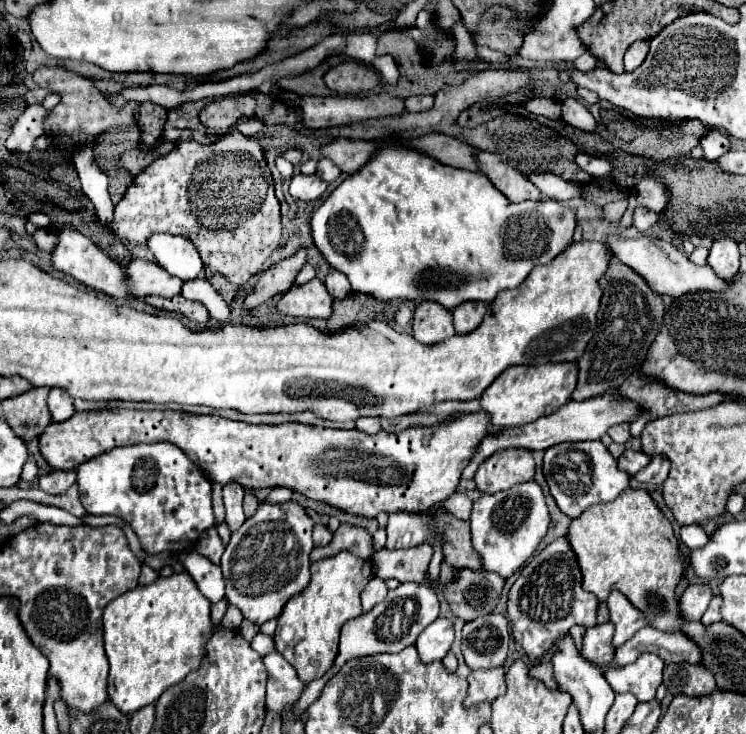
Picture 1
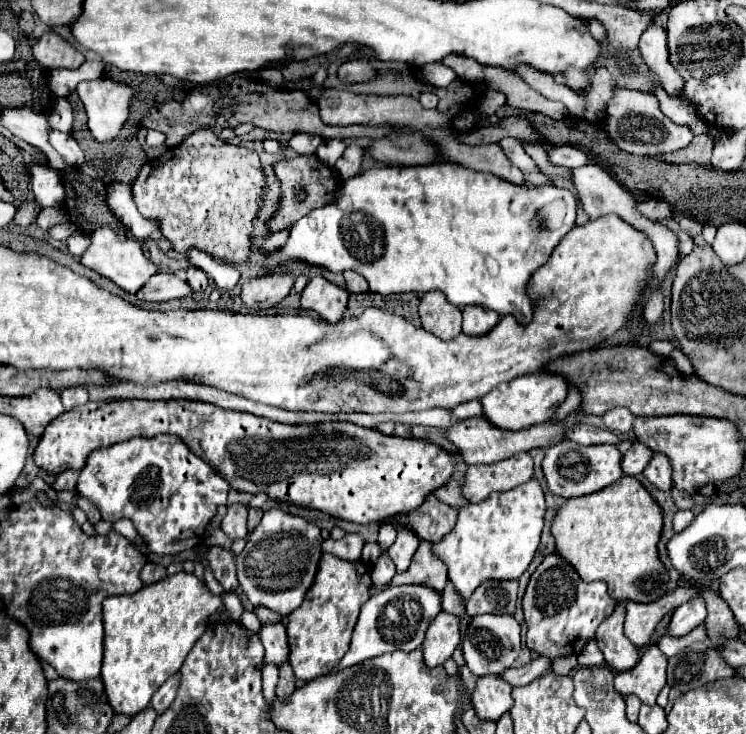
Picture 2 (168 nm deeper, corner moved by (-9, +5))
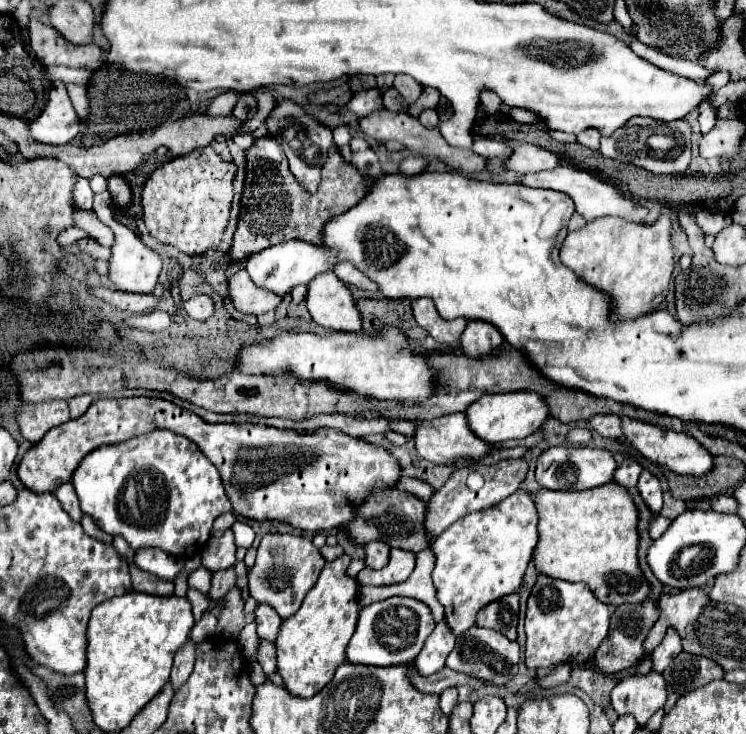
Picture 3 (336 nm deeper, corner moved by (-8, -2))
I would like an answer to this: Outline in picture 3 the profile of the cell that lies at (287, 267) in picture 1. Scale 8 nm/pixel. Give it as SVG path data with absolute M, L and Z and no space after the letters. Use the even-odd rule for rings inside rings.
M242 270L242 272L238 272L238 274L234 274L230 278L228 290L230 290L230 298L232 298L234 308L238 312L242 312L242 314L260 316L264 312L274 310L282 302L282 296L258 288L250 280L250 276L246 274L246 270Z

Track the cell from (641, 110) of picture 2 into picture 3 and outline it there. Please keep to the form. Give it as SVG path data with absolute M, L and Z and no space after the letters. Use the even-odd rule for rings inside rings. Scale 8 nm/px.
M630 118L618 132L612 136L600 138L600 152L606 158L614 158L620 162L634 164L638 168L650 170L654 174L680 174L686 172L690 166L690 124L676 120L676 122L662 122L652 118Z

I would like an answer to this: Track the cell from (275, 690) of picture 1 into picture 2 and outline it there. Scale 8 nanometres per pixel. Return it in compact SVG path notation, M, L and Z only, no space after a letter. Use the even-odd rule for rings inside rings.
M281 621L263 623L259 629L259 637L265 647L265 661L279 665L289 657L287 633L285 633L285 625Z

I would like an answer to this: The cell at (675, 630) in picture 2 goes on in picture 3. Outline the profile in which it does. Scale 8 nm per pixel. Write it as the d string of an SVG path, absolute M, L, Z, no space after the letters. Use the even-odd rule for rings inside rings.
M668 628L664 640L656 646L656 650L652 652L652 660L654 660L654 670L656 672L664 672L664 668L682 652L682 638L678 634L676 628Z

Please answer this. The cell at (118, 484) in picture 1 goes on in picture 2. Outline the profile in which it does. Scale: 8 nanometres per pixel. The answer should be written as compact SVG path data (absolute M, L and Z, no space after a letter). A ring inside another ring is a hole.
M155 435L151 439L129 439L103 449L97 449L87 457L77 481L77 493L89 499L101 513L105 521L115 523L117 519L131 519L135 529L143 535L149 549L157 555L175 555L185 549L203 543L205 527L213 519L219 505L227 503L229 485L215 473L215 469L201 457L191 453L191 449L177 435Z

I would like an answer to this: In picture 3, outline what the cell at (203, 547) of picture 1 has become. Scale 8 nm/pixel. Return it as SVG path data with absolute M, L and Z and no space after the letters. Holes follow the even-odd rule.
M232 566L224 568L224 570L216 570L212 574L212 590L210 590L212 600L224 598L234 586L236 586L236 574L234 574Z

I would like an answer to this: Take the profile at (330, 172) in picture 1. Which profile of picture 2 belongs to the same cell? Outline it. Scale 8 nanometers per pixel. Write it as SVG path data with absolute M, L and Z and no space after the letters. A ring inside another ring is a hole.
M349 145L345 149L345 153L337 159L335 163L335 169L339 173L339 177L345 181L345 179L351 179L355 175L359 175L361 171L361 161L363 161L363 147L359 145Z

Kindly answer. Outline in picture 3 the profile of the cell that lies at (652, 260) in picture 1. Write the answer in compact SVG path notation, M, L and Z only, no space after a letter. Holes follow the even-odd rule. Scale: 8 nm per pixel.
M566 164L558 166L556 170L550 170L550 172L526 174L524 176L524 184L532 186L532 188L550 188L550 190L558 190L558 192L568 194L574 200L574 204L576 204L576 212L580 216L584 216L586 222L592 222L594 218L608 216L608 214L610 216L622 216L622 218L628 218L632 222L644 222L646 216L648 216L648 208L640 206L640 202L636 202L632 198L626 198L612 184L606 184L604 180L592 176L586 170L578 170L578 168L572 168L572 166L566 166Z

